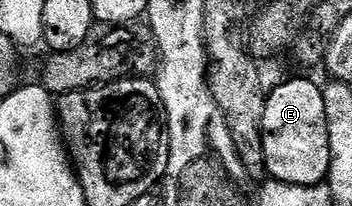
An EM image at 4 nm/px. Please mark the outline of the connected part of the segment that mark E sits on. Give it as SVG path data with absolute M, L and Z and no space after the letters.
M293 78L268 91L261 121L263 156L268 177L289 186L319 186L329 177L331 144L327 140L327 108L323 108L323 89L309 78Z

